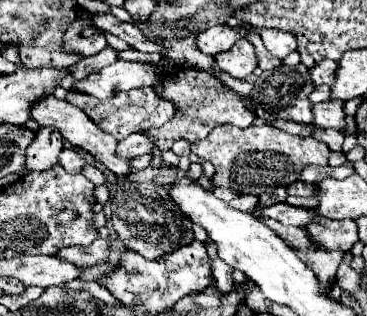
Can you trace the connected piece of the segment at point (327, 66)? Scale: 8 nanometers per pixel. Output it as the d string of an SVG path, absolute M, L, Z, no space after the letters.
M322 61L314 69L310 69L314 85L332 85L336 81L336 61Z

